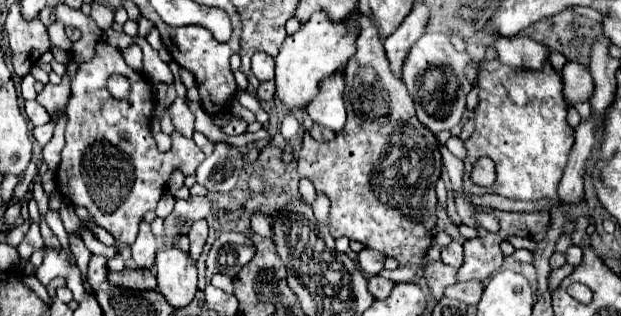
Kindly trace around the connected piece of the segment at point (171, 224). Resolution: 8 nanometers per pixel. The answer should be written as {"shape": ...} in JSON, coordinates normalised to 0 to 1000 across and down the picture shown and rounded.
{"shape":[[[312,623],[293,636],[287,630],[280,668],[264,693],[264,744],[261,744],[261,788],[274,788],[290,744],[300,744],[306,712],[319,693],[332,693],[338,680],[341,642],[335,623]]]}

